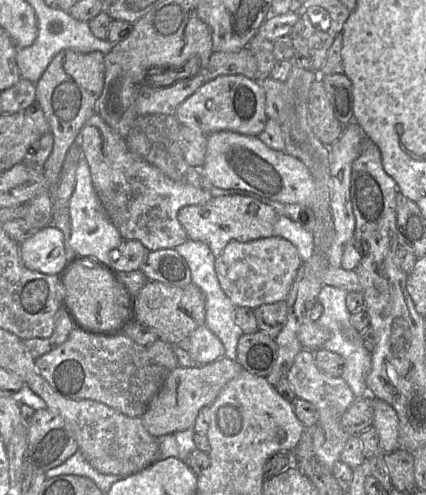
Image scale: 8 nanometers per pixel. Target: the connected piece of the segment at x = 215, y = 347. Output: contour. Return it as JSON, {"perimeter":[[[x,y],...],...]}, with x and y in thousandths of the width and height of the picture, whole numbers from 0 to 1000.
{"perimeter":[[[477,655],[462,661],[444,679],[441,713],[465,735],[488,735],[528,717],[528,703],[516,685]]]}

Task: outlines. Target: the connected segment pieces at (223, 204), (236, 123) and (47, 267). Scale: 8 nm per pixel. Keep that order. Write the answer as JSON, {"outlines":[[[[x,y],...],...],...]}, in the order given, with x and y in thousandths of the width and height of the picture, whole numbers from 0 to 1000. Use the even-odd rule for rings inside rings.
{"outlines":[[[[568,394],[498,398],[474,414],[432,416],[415,432],[441,481],[486,493],[505,519],[519,515],[542,487],[585,489],[638,479],[653,436],[636,416]]],[[[516,152],[481,166],[413,218],[408,234],[427,255],[462,261],[484,275],[542,265],[606,277],[629,242],[622,190],[610,166],[570,152]]],[[[117,453],[45,493],[54,533],[80,547],[131,554],[146,539],[155,501],[148,471]]]]}

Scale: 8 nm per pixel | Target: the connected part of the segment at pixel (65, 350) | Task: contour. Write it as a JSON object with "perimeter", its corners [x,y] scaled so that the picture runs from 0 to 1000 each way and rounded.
{"perimeter":[[[171,663],[146,695],[82,725],[82,739],[108,772],[148,802],[221,808],[310,844],[338,836],[397,754],[420,735],[404,695],[376,685],[350,697],[326,697],[293,675],[235,681]]]}

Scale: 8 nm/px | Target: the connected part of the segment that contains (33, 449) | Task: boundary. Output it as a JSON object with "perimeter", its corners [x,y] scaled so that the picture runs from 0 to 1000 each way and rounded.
{"perimeter":[[[115,824],[82,828],[63,865],[54,968],[138,941],[183,909],[150,846]]]}

